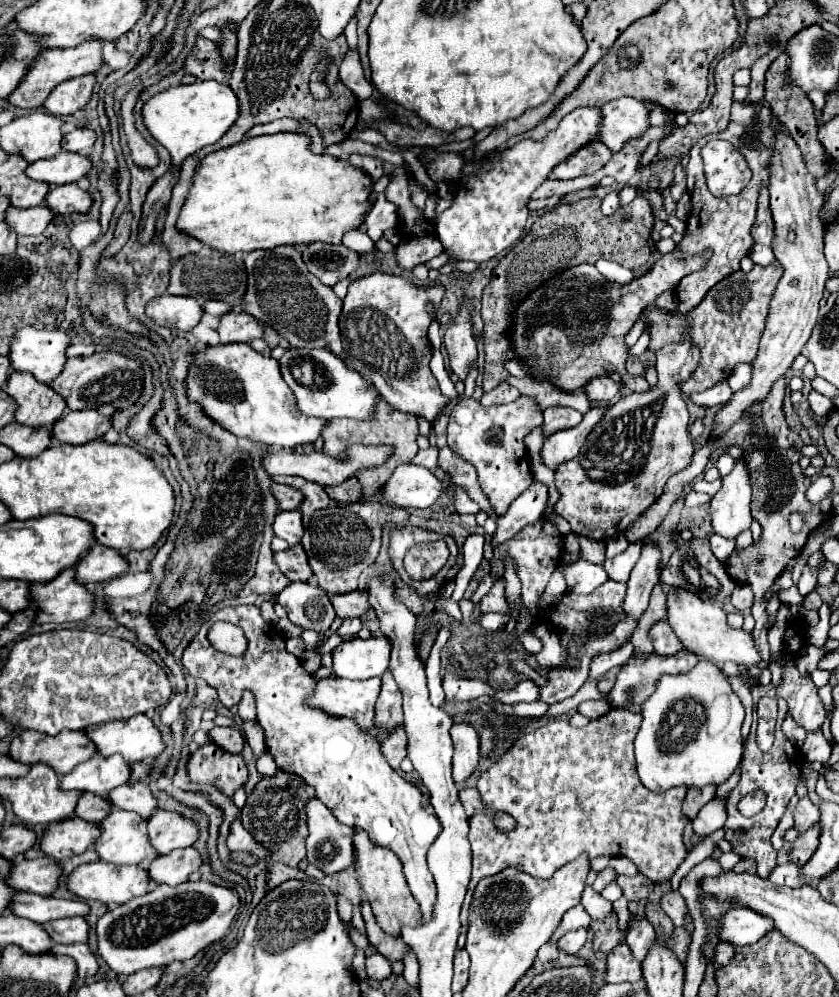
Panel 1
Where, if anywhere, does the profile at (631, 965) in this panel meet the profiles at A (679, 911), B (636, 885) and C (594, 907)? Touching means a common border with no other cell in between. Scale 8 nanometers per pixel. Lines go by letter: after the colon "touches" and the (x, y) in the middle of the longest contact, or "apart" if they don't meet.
A: apart
B: apart
C: apart

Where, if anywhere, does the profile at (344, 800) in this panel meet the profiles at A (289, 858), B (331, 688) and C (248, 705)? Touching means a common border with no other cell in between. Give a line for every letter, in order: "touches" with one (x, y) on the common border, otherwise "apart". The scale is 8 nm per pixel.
A: touches (300, 777)
B: touches (333, 714)
C: touches (253, 698)

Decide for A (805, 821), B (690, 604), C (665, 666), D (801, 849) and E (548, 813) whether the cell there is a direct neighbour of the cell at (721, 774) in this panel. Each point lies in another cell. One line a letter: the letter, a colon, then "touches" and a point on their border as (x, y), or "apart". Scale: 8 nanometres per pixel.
A: apart
B: touches (710, 661)
C: touches (664, 674)
D: apart
E: touches (636, 768)

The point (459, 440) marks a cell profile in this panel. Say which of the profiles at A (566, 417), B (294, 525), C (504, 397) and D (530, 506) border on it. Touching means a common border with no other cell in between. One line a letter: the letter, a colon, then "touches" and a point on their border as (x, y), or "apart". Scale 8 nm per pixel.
A: touches (543, 418)
B: apart
C: touches (498, 404)
D: touches (517, 497)

